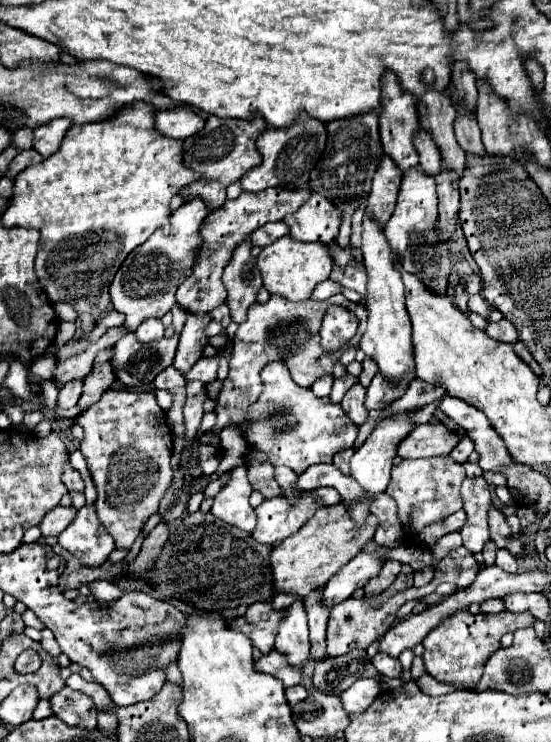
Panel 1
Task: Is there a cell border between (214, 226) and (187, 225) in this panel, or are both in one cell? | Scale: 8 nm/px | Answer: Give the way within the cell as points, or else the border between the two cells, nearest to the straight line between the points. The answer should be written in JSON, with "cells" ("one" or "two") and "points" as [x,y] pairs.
{"cells":"two","points":[[177,303],[176,292],[182,285],[183,279],[186,279],[193,272],[195,261],[203,246],[201,229],[206,218],[213,212],[213,209]]}

